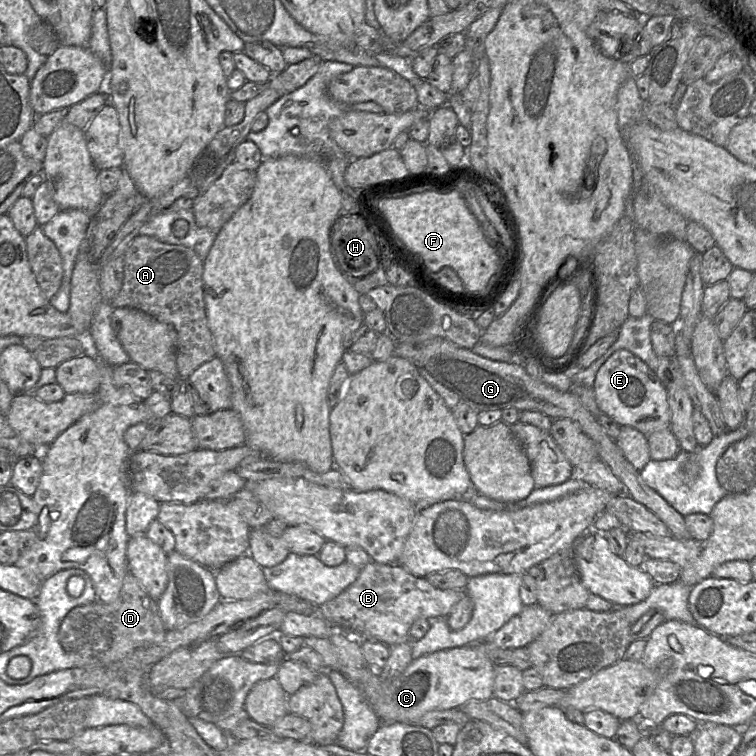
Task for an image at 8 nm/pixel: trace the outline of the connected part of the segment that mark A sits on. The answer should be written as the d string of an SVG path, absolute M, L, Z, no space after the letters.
M139 235L124 254L123 286L110 303L113 308L140 310L174 327L177 333L179 378L188 379L202 364L216 357L204 302L203 270L204 260L193 249Z

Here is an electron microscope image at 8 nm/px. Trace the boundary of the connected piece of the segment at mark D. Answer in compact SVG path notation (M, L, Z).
M128 572L114 602L104 604L96 600L71 609L60 624L58 639L64 651L75 661L76 667L98 667L121 660L138 647L160 642L166 631L157 601Z

